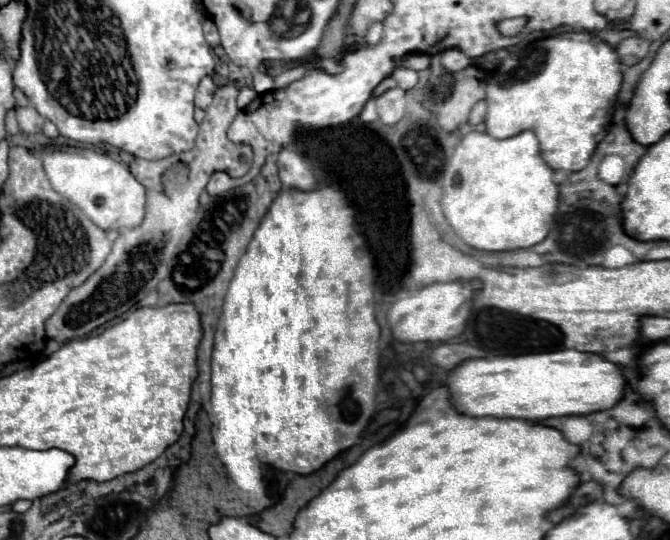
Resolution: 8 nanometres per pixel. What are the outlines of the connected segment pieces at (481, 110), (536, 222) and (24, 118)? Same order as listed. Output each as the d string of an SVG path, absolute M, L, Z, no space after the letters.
M480 100L474 108L472 108L472 112L470 112L470 124L472 126L476 126L476 124L480 124L480 122L484 122L484 116L486 116L486 102L484 100Z
M484 132L466 134L444 170L442 210L460 240L484 252L510 252L542 242L558 210L554 170L540 156L532 132L494 140Z
M34 106L16 108L16 120L20 124L20 130L26 132L26 134L38 134L38 132L42 132L44 116L40 116Z

